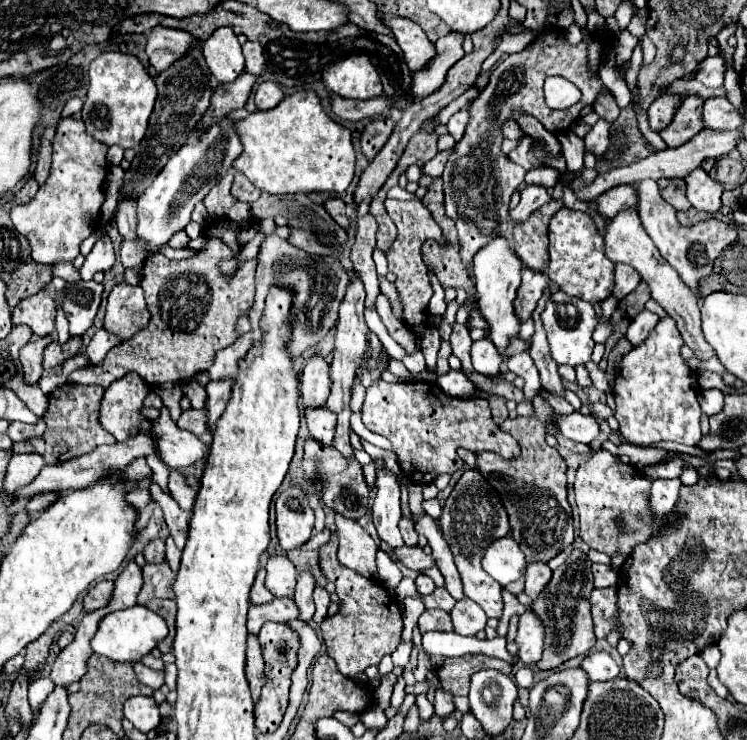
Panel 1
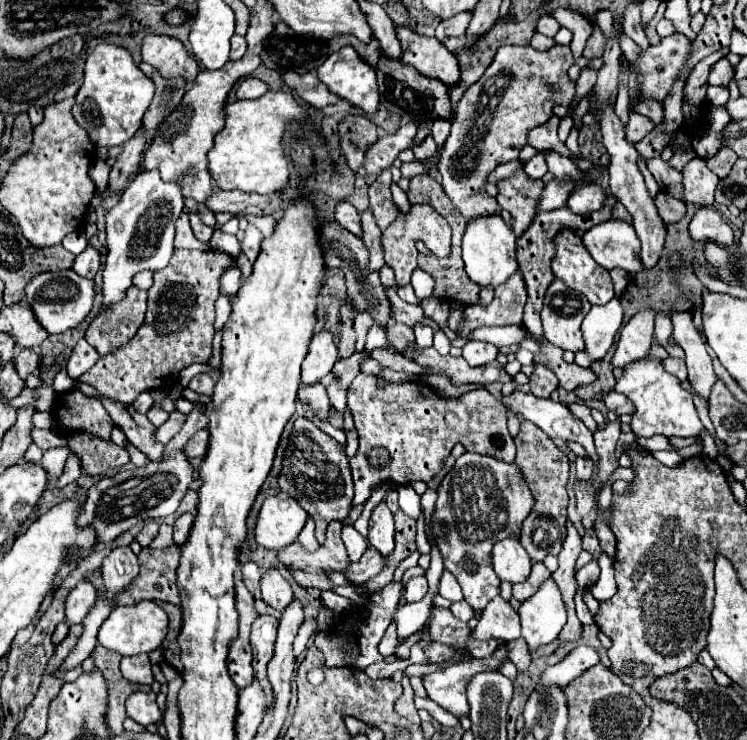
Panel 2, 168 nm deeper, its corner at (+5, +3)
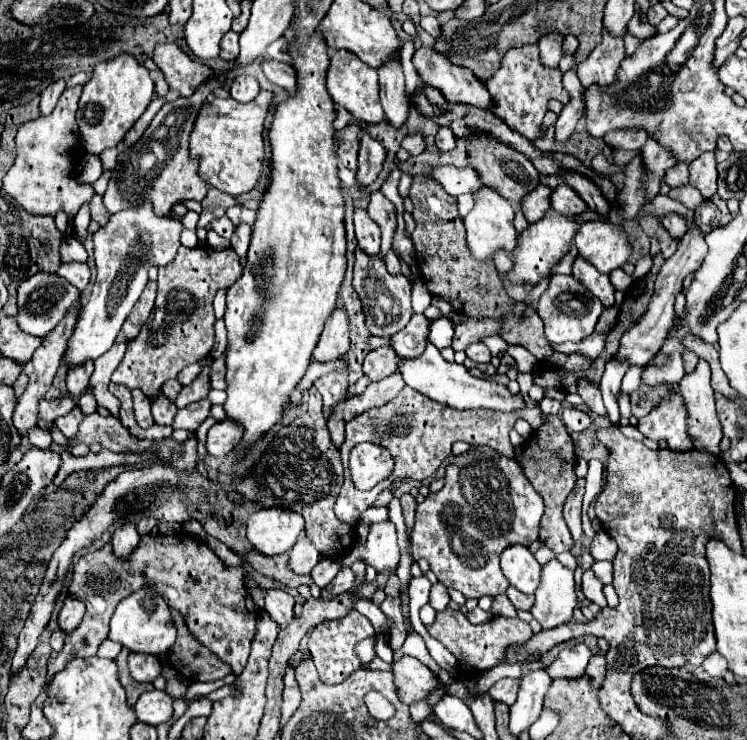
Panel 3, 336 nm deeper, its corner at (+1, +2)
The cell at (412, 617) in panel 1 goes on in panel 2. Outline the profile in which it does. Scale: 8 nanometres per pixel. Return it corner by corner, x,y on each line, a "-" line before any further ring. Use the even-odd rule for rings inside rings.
410,577
404,589
404,599
406,603
416,603
428,593
428,581
426,577

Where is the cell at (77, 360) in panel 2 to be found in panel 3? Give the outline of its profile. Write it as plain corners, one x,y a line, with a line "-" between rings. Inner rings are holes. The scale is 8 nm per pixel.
84,364
82,368
72,368
68,374
66,374
66,386
68,386
68,392
72,396
72,400
78,404
80,396
86,392
88,388
88,380
90,380
90,374
94,372
94,364

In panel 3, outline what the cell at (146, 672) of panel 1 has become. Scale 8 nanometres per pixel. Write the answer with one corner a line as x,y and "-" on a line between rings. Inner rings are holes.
130,652
128,666
130,666
130,674
138,682
154,682
162,674
162,664
160,664
158,656
154,656
154,654

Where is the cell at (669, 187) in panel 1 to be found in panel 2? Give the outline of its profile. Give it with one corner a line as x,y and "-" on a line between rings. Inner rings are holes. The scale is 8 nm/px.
660,191
654,201
656,201
656,207
658,207
658,213
662,215
662,219
664,219
666,223
680,221
680,219
684,217
684,213
686,213
686,203
684,203
682,199
672,197
672,195
666,193
666,191

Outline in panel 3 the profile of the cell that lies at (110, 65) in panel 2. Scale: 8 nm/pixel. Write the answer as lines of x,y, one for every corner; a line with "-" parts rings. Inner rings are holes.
122,54
114,60
100,62
94,66
92,78
84,84
78,102
78,128
82,146
90,154
100,154
106,148
114,148
122,142
124,134
134,126
134,122
144,114
154,94
154,82
144,66
132,54

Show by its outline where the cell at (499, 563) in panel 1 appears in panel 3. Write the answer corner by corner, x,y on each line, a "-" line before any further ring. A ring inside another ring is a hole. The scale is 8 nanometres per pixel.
514,544
502,552
502,572
508,582
524,594
534,594
540,584
542,566
534,554
520,544

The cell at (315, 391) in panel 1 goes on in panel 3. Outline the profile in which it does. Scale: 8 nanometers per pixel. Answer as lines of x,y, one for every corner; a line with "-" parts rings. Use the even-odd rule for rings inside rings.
336,308
326,322
320,340
314,348
316,362
334,362
344,356
350,348
350,328
348,328
348,314
344,308

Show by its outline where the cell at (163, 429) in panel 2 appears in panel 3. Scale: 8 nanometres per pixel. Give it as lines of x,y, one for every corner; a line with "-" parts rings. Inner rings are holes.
208,398
188,404
186,408
178,410
172,428
174,428
174,430
178,430
178,428
196,430
196,428
198,428
198,426
208,418
208,416
210,416
210,408
212,408
212,402
210,402

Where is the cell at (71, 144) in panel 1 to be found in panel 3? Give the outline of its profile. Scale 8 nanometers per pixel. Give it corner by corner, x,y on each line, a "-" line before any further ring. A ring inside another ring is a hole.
74,86
74,88
66,88
56,104
56,108
52,110
50,116
40,116
38,120
26,122
18,128
16,134
16,162
14,166
8,170
8,174
4,176
4,190
22,206
26,208
30,214
38,214
38,216
54,216
58,210
64,210
66,214
76,214
78,208
88,202
94,196
94,190
90,184
80,184
76,180
76,158
74,154
78,154
80,150
80,132
78,132
78,124
76,124
76,110
78,110
78,98
80,98
82,86

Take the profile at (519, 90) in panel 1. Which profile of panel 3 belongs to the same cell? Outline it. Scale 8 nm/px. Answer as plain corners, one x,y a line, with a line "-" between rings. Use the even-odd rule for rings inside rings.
536,46
514,48
514,50
506,52
506,56
502,58
500,70
486,82
486,88
494,96
494,102
496,102
496,106
490,110
494,114
502,116
502,120
506,120
506,124
510,128
514,128
516,132
522,132
522,136
526,136
528,140
538,138
548,100
554,98
554,100
560,100
562,104
566,104
566,100
570,100
566,96
566,90
562,88
562,72
558,68
554,68
554,70
542,68
542,64
538,64

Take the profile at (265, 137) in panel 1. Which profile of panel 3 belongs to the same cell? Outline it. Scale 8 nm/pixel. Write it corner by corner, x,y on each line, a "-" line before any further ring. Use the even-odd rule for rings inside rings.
262,90
254,100
240,104
232,98
208,98
194,122
190,134
190,156
196,158
200,178
230,196
242,196
250,192
264,170
264,116
268,112
272,94

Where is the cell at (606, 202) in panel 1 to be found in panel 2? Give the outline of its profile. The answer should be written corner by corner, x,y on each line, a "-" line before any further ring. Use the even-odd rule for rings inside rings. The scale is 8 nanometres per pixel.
582,185
578,191
574,191
568,199
568,207
574,213
592,213
598,211
606,205
608,201
608,191
600,185

